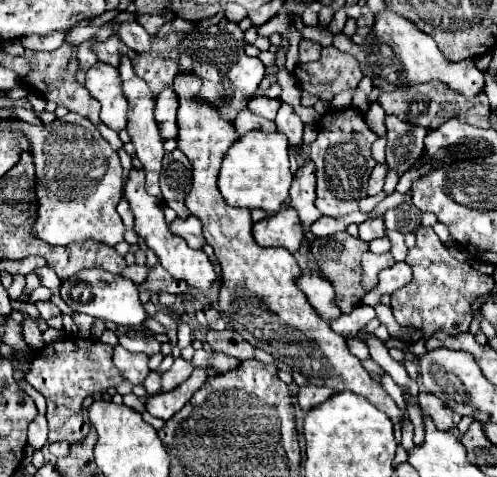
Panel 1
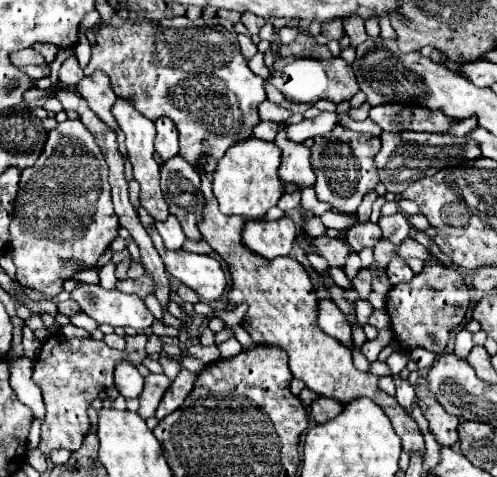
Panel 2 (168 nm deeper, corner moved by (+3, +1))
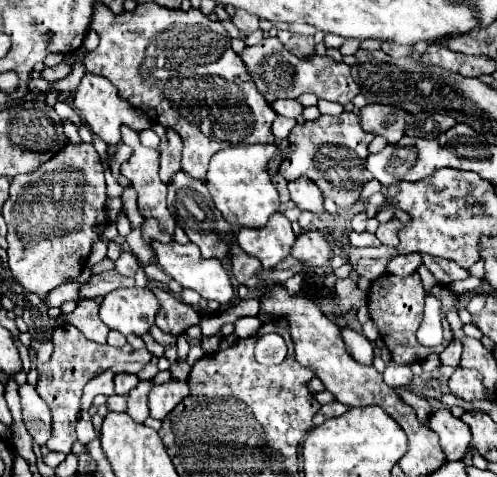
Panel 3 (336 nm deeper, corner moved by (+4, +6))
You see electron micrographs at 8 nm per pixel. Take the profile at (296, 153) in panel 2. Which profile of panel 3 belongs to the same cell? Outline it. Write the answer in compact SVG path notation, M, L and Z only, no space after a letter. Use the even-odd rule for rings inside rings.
M308 178L288 182L288 190L290 190L290 198L296 202L300 210L308 210L312 214L324 212L324 196L316 188L316 184L310 182Z

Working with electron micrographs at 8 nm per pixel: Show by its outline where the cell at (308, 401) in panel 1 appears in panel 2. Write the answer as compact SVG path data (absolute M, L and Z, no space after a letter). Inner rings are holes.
M317 397L311 405L309 405L309 411L311 411L311 417L317 421L317 423L325 423L329 421L331 417L337 417L341 411L343 411L343 405L331 397Z

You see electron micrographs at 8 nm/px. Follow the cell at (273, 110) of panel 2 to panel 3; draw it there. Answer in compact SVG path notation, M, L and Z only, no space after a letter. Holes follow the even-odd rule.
M276 100L272 104L272 110L280 116L286 116L286 118L298 118L302 114L304 106L298 100Z

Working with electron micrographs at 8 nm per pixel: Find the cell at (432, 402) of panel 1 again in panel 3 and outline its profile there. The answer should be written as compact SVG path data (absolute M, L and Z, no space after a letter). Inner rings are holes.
M438 410L430 416L430 430L440 436L446 460L462 460L470 448L470 428L450 410Z

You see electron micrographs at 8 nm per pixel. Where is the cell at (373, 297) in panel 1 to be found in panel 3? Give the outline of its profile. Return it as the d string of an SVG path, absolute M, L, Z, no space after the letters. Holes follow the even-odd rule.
M410 252L410 254L402 254L402 256L394 256L386 270L394 276L410 276L418 270L418 266L422 264L422 256L418 252Z

